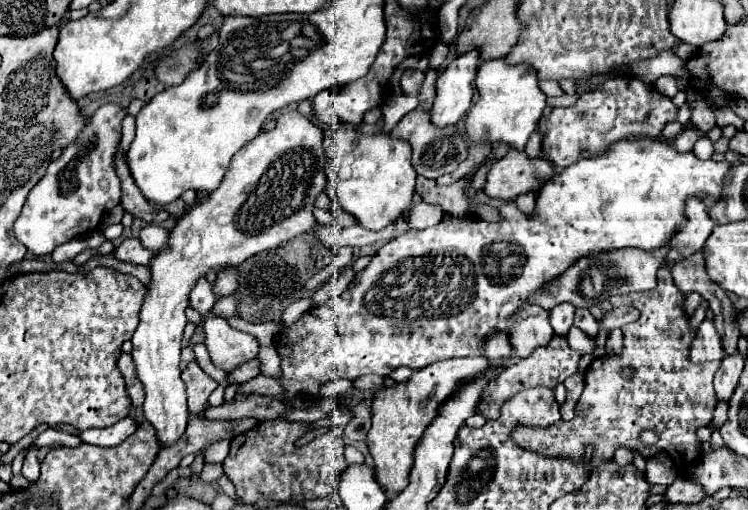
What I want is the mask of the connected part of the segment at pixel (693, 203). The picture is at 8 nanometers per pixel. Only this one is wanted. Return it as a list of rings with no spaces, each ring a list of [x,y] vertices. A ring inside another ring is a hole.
[[[691,199],[687,203],[687,223],[679,229],[679,233],[669,243],[671,251],[667,255],[667,261],[681,261],[701,251],[713,227],[715,223],[711,221],[707,207],[701,201]]]

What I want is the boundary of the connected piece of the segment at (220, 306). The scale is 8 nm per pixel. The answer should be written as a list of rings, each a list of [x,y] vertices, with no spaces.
[[[223,297],[213,305],[213,313],[223,317],[223,319],[231,319],[231,317],[239,317],[237,311],[237,301],[233,297]]]

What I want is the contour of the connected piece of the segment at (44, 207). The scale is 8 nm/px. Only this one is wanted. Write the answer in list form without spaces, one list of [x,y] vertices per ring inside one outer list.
[[[103,105],[95,111],[95,115],[87,121],[87,125],[83,127],[83,131],[79,133],[77,141],[71,143],[69,147],[65,147],[63,155],[55,161],[49,163],[45,177],[31,189],[23,211],[19,215],[19,219],[13,225],[13,233],[15,237],[29,249],[29,253],[43,257],[43,255],[51,255],[55,247],[75,239],[81,231],[83,225],[89,225],[93,219],[101,221],[101,215],[111,207],[115,207],[121,199],[121,185],[119,185],[119,177],[115,173],[113,167],[113,155],[117,151],[119,139],[121,139],[121,119],[127,115],[127,111],[119,105]]]

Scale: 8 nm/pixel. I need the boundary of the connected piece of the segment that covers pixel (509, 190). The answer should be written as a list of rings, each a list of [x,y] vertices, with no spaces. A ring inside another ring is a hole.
[[[509,149],[509,153],[491,167],[487,175],[487,183],[485,183],[485,193],[495,199],[515,199],[523,193],[539,191],[553,175],[555,175],[555,165],[551,165],[551,161],[541,157],[531,159],[525,151]]]

